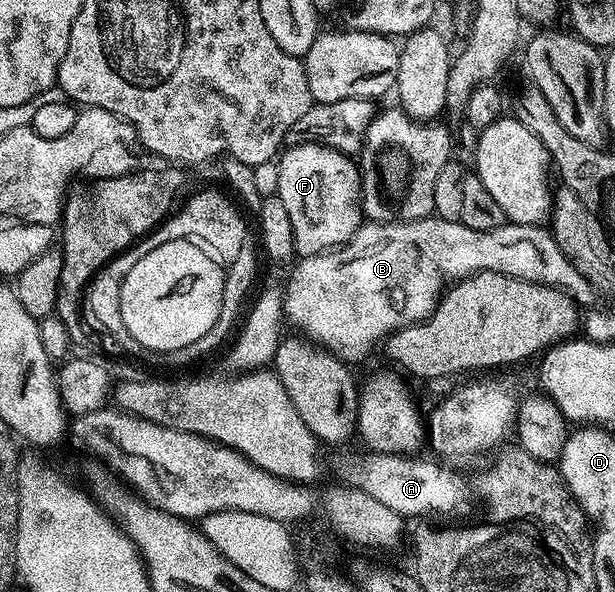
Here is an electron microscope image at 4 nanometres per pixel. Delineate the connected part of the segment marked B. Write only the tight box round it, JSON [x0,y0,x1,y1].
[283,217,599,365]

